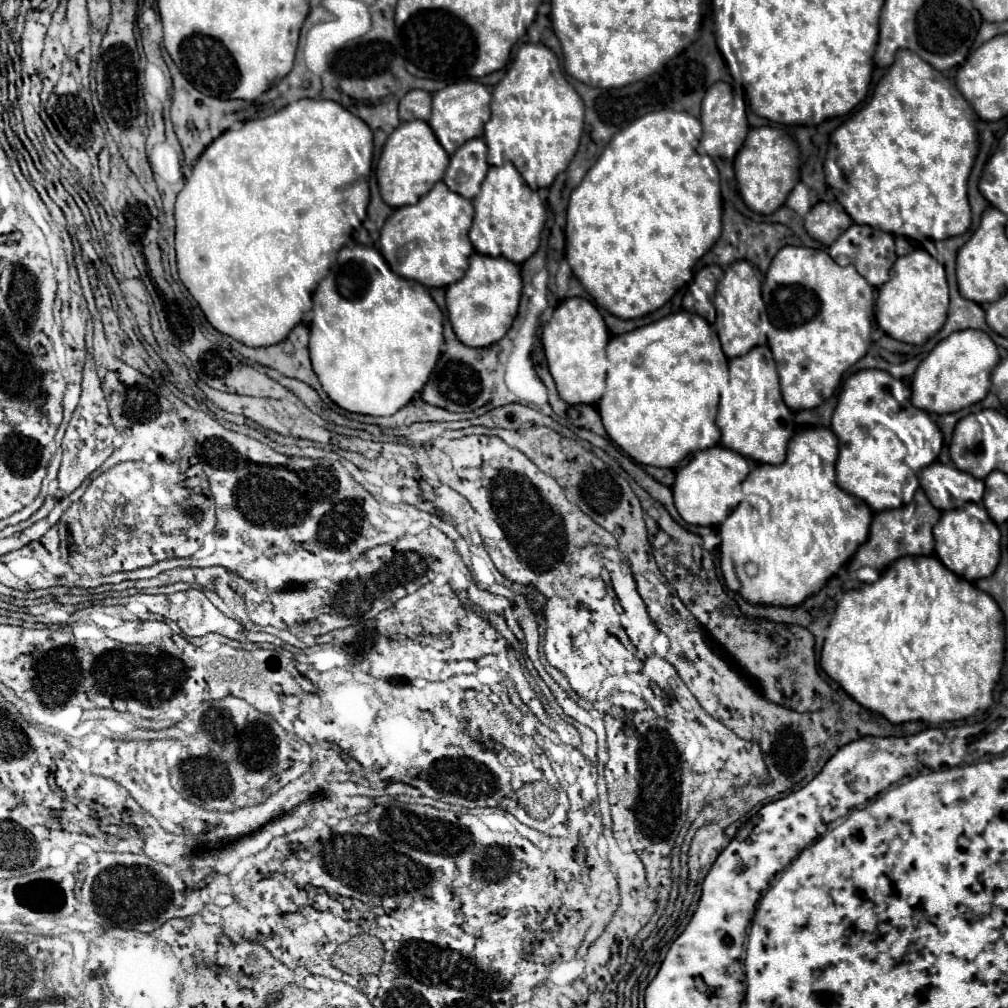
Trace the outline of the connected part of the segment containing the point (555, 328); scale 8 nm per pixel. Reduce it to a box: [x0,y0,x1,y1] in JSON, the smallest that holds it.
[542,297,610,405]

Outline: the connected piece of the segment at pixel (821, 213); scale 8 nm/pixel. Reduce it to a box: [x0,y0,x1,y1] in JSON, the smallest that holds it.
[804,203,852,245]

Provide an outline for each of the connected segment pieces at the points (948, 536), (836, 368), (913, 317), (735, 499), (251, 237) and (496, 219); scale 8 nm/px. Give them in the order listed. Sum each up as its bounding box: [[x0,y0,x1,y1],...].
[[934,503,1000,581],[762,247,875,411],[876,249,948,345],[672,445,748,527],[175,99,372,347],[470,163,546,265]]

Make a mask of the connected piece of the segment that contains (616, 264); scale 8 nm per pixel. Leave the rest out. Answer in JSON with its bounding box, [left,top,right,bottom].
[564,107,723,319]

